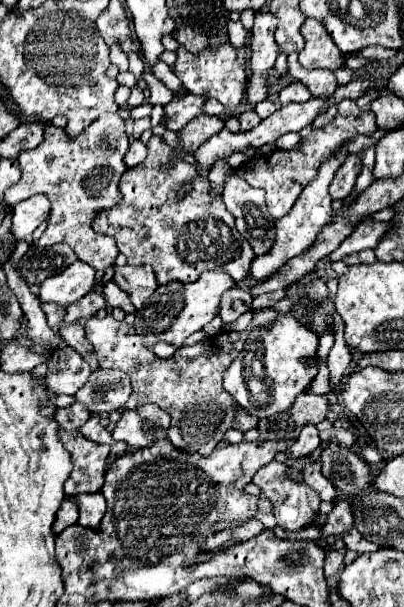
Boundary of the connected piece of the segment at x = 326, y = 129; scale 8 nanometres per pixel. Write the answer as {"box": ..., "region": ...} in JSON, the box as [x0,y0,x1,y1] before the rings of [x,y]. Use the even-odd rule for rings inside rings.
{"box":[208,99,376,219],"region":[[[346,99],[346,101],[340,101],[338,105],[338,115],[328,123],[324,125],[322,129],[314,129],[308,137],[300,139],[300,143],[292,149],[276,149],[268,155],[258,155],[258,157],[252,157],[248,163],[244,163],[242,167],[238,169],[232,169],[228,167],[226,161],[218,161],[212,171],[208,173],[208,183],[210,183],[210,193],[214,195],[222,195],[222,189],[224,189],[224,183],[226,183],[226,177],[228,175],[238,175],[242,177],[248,185],[252,187],[262,187],[266,191],[266,205],[268,205],[268,211],[274,219],[282,219],[290,209],[292,205],[296,203],[298,195],[302,193],[302,189],[314,179],[316,171],[318,171],[318,165],[322,161],[326,161],[336,149],[338,145],[342,145],[348,137],[356,137],[356,127],[362,127],[362,133],[364,135],[372,135],[376,131],[376,121],[374,121],[374,111],[364,111],[360,109],[352,99]]]}

